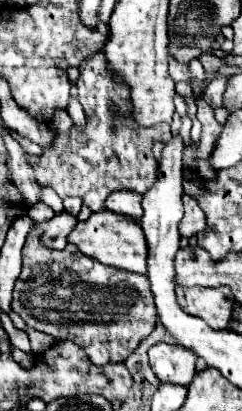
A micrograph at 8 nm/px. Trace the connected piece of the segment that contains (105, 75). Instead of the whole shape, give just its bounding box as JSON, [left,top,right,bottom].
[30,50,172,212]

